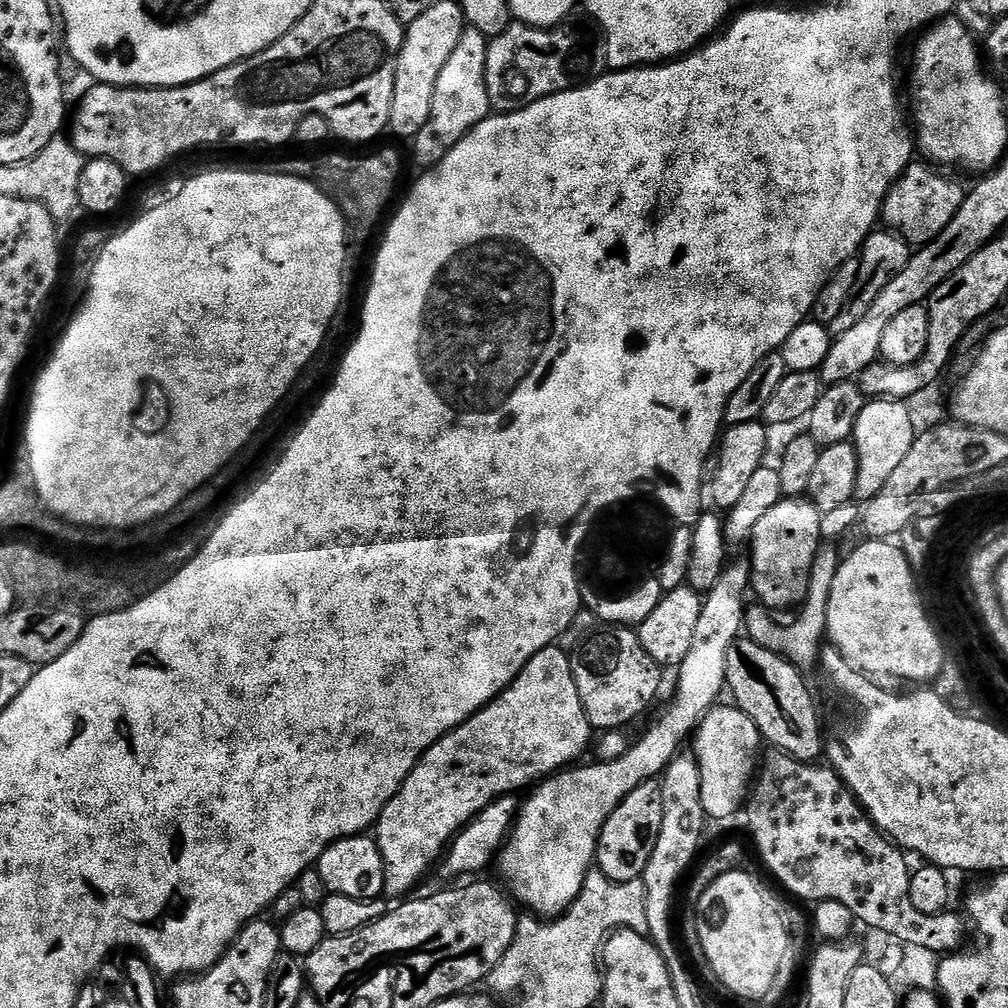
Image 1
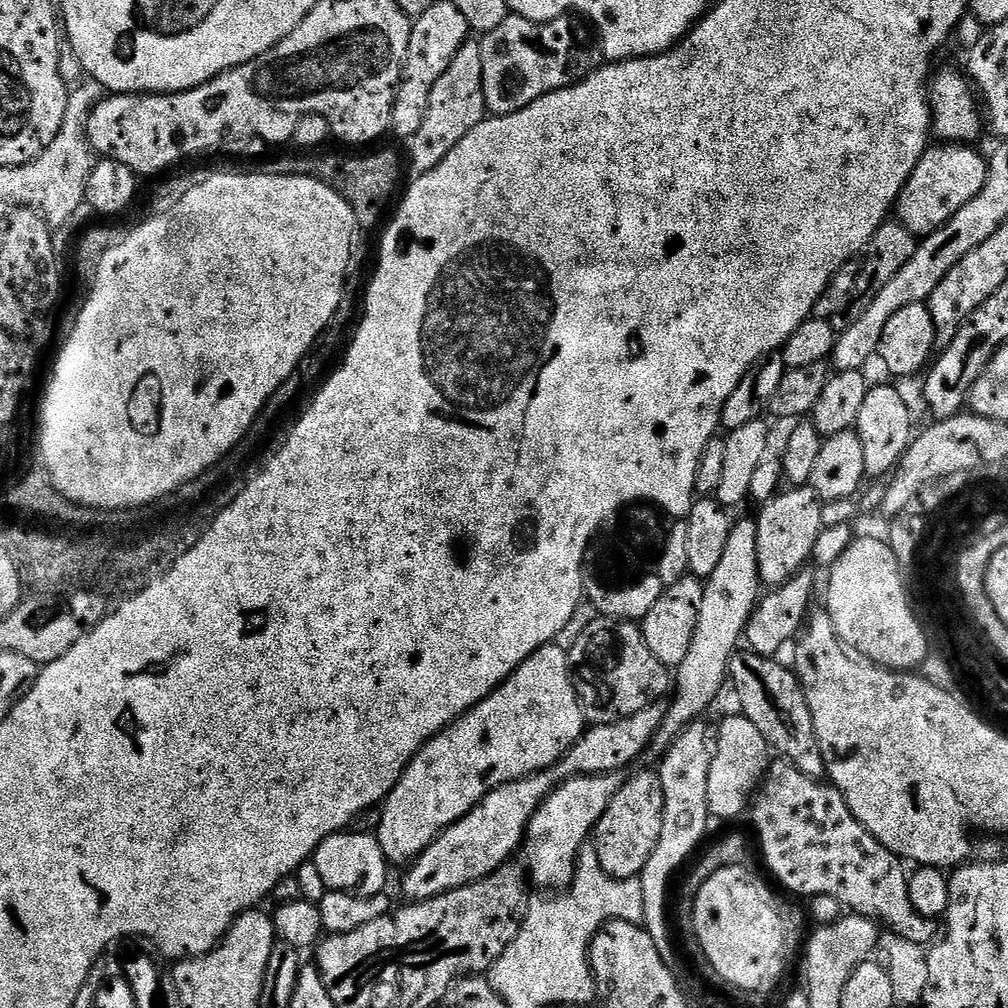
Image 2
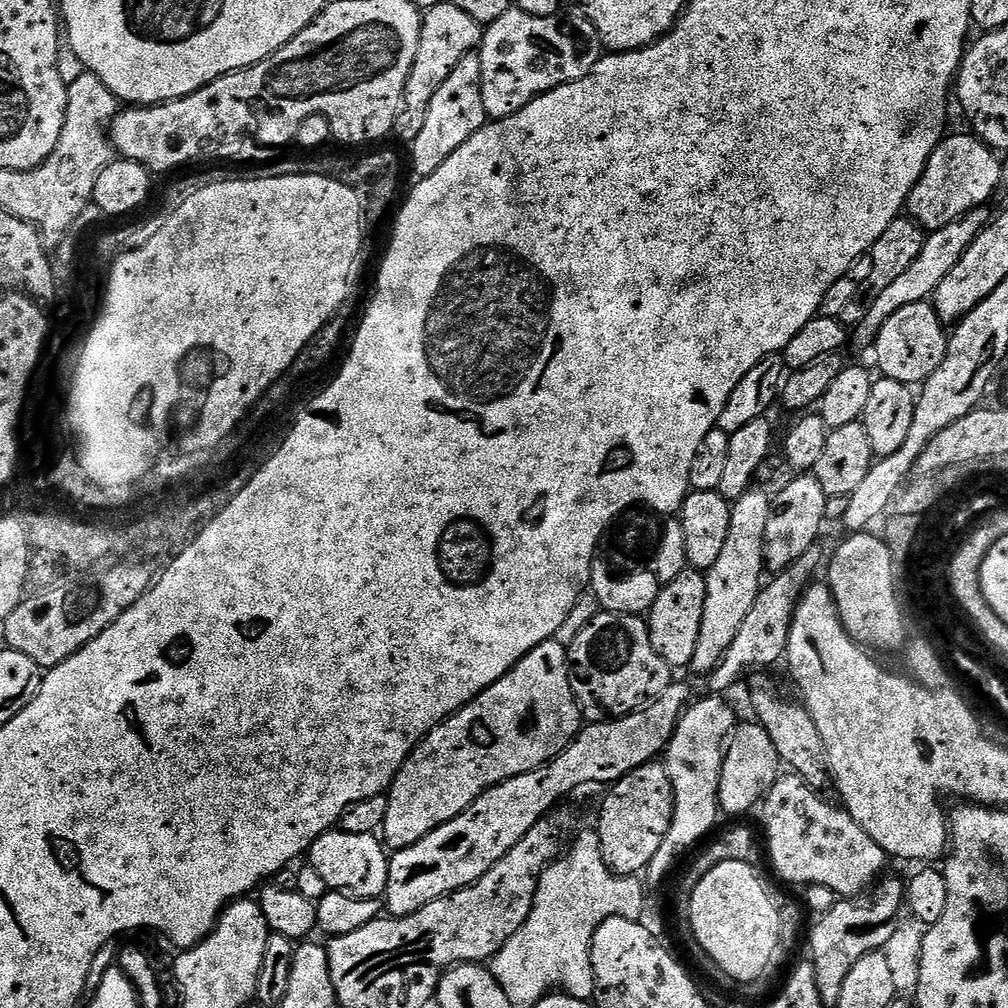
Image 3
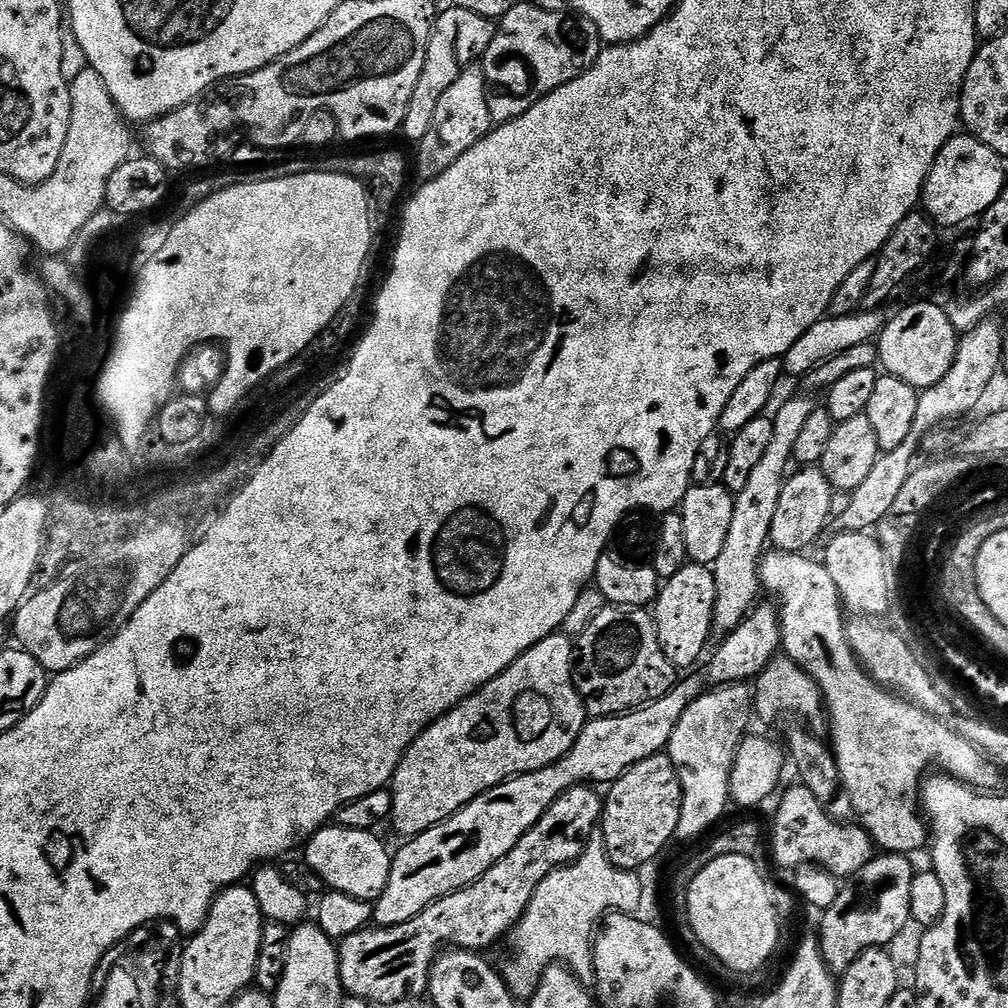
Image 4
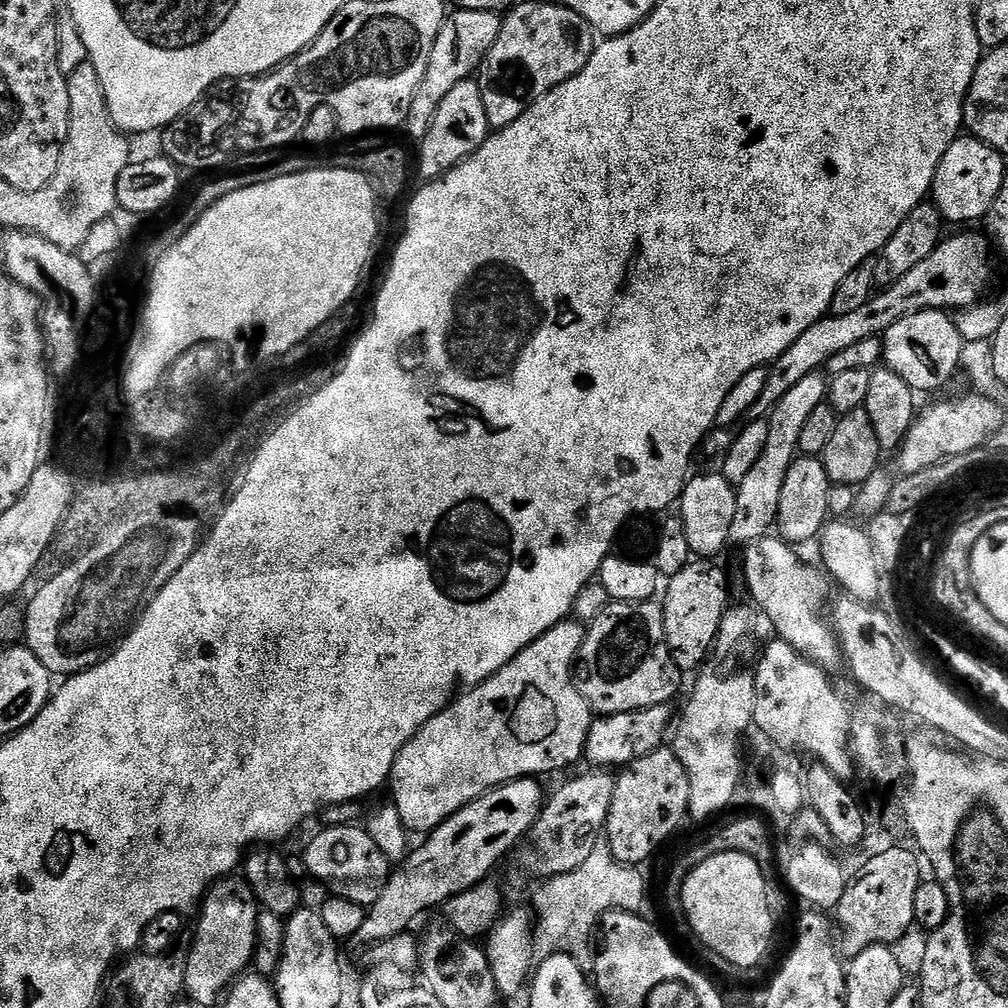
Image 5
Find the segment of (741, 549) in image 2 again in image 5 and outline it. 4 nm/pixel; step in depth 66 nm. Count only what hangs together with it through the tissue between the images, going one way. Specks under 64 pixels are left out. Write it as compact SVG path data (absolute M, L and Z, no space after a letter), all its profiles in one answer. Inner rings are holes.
M823 375L807 376L772 409L767 417L770 435L766 437L762 458L758 458L758 462L750 469L750 474L746 474L746 478L742 478L742 482L735 485L736 505L734 526L730 526L730 541L744 546L769 535L776 528L778 498L782 498L782 482L786 482L786 474L798 458L802 430L806 427L810 414L818 405L825 403L827 394L828 380Z

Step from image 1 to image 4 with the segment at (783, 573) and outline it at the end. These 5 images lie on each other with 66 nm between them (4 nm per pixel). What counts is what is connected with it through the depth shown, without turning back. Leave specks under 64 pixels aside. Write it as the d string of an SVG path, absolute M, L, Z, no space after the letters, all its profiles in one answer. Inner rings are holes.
M804 466L796 471L800 472L793 471L784 481L778 511L774 513L774 522L770 526L768 539L778 552L803 553L811 549L830 524L830 502L834 491L830 482L826 482L823 472L816 466Z

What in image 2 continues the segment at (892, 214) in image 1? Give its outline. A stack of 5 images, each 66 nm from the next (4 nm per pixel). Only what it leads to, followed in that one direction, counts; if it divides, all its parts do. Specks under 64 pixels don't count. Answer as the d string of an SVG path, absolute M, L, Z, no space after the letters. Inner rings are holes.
M940 142L937 145L937 148L936 145L929 146L922 154L922 158L918 158L918 166L914 166L914 174L910 174L906 186L902 186L902 194L896 199L895 219L917 238L934 234L943 224L950 222L950 218L954 218L954 214L958 214L958 210L962 210L962 206L970 202L970 198L978 198L978 190L986 186L988 177L988 160L980 157L972 149L975 147L964 142Z

